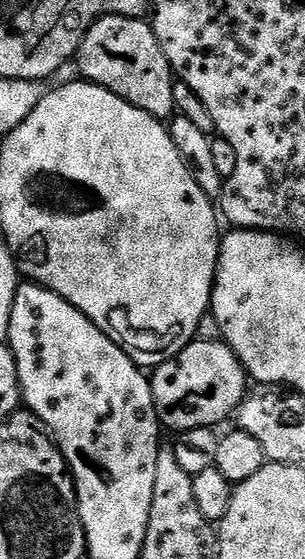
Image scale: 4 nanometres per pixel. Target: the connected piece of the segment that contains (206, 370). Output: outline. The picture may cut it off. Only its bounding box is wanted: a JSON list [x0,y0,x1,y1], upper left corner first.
[151,340,250,432]

